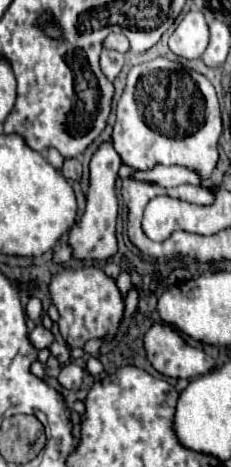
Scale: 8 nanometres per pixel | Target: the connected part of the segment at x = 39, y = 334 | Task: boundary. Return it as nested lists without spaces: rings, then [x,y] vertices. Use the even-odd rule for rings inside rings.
[[[35,326],[33,328],[33,332],[29,334],[29,338],[31,338],[31,344],[37,348],[37,350],[41,350],[41,348],[49,348],[51,344],[53,344],[53,334],[51,334],[51,330],[47,330],[47,328],[43,328],[43,326]]]

